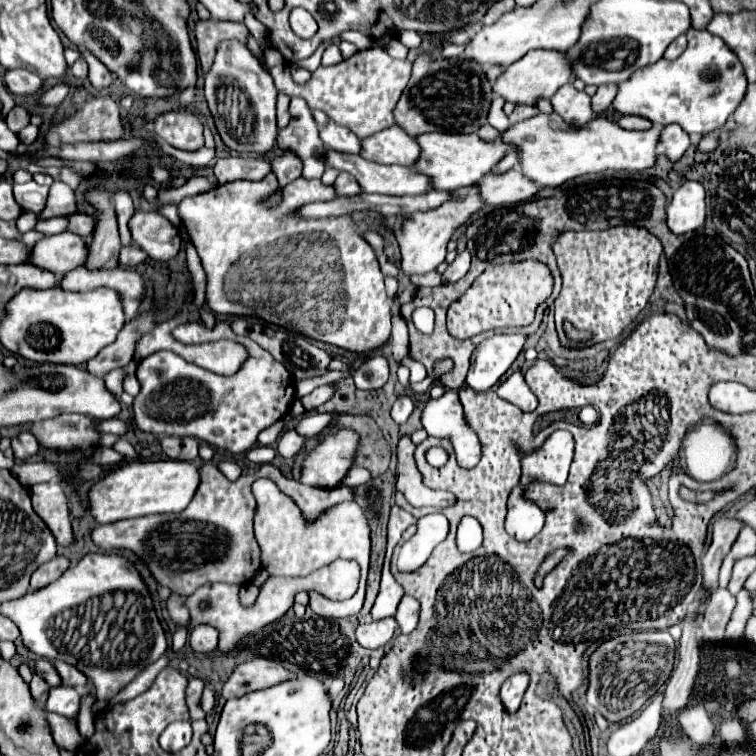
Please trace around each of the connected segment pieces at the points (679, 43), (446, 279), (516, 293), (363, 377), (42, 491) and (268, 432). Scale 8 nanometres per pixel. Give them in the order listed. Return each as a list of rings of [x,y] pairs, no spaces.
[[[680,36],[680,38],[676,38],[676,40],[668,46],[664,58],[668,58],[668,60],[676,60],[684,50],[686,50],[686,36]]]
[[[464,250],[462,254],[458,254],[454,258],[454,262],[442,274],[442,284],[454,284],[454,282],[458,282],[460,278],[464,278],[468,268],[470,268],[470,254]]]
[[[538,260],[488,266],[468,288],[468,292],[448,308],[448,332],[458,340],[466,340],[488,330],[526,326],[534,320],[536,306],[542,304],[550,292],[552,276]]]
[[[374,356],[357,370],[351,371],[351,376],[358,390],[378,390],[388,380],[388,360],[384,356]]]
[[[46,482],[36,484],[30,488],[32,506],[36,514],[46,522],[52,536],[56,538],[58,546],[72,546],[76,542],[72,524],[70,524],[70,512],[68,502],[62,486],[58,482]]]
[[[284,416],[284,418],[278,420],[276,424],[272,424],[272,428],[262,430],[260,436],[258,436],[258,444],[260,444],[260,446],[274,446],[278,434],[280,434],[286,426],[290,426],[290,416]]]

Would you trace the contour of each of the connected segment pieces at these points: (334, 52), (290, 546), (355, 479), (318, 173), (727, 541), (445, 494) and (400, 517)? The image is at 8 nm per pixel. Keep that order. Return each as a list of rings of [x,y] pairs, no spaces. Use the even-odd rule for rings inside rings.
[[[332,44],[332,46],[326,48],[326,52],[322,56],[322,66],[332,66],[332,64],[338,64],[338,62],[342,62],[342,54],[340,54],[338,46]]]
[[[264,478],[256,480],[252,484],[252,492],[258,502],[258,510],[254,518],[254,534],[262,548],[262,563],[270,574],[272,576],[308,576],[314,570],[338,558],[356,560],[362,568],[362,580],[356,596],[352,596],[352,600],[334,602],[324,598],[318,592],[310,592],[310,608],[316,614],[326,618],[344,618],[344,616],[358,614],[364,602],[366,574],[368,574],[368,562],[370,562],[370,524],[368,524],[368,518],[364,516],[364,510],[358,504],[346,502],[330,508],[316,522],[306,522],[296,502],[292,502],[292,498],[280,492],[280,488],[272,480],[264,480]],[[278,562],[286,564],[288,572],[278,572]]]
[[[353,467],[346,475],[342,483],[347,486],[367,484],[372,479],[370,472],[361,467]]]
[[[302,98],[290,100],[290,122],[284,130],[278,132],[278,146],[280,150],[286,150],[286,148],[294,150],[302,158],[304,178],[308,180],[322,178],[326,166],[320,154],[324,154],[326,146],[320,140],[318,126],[312,118],[312,110]]]
[[[720,516],[716,518],[714,522],[714,538],[712,538],[712,544],[702,560],[702,566],[704,566],[704,586],[706,588],[714,588],[718,586],[718,570],[720,570],[720,564],[724,560],[724,556],[730,552],[734,540],[738,538],[740,530],[742,530],[744,522],[740,522],[738,518],[726,518],[726,516]]]
[[[402,436],[398,444],[398,492],[404,494],[404,498],[414,506],[434,506],[436,509],[444,509],[456,503],[454,494],[448,491],[428,490],[422,484],[422,474],[416,468],[414,462],[414,450],[416,444],[410,440],[410,436]]]
[[[398,506],[392,508],[390,522],[388,522],[388,550],[390,550],[390,552],[392,552],[394,546],[398,544],[402,532],[404,532],[410,524],[414,524],[414,522],[416,522],[416,520],[414,520],[414,516],[412,516],[410,512],[400,510]]]

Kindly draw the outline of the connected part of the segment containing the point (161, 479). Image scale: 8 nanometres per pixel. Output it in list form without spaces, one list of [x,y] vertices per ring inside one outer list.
[[[134,460],[118,466],[98,480],[90,492],[90,512],[98,524],[138,518],[148,514],[178,514],[184,510],[200,484],[200,468],[180,460]]]

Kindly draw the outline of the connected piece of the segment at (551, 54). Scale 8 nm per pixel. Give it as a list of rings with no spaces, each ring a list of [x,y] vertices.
[[[532,50],[522,56],[518,62],[510,64],[504,74],[496,80],[494,92],[508,102],[516,104],[536,104],[540,98],[552,98],[556,90],[572,80],[572,62],[566,58],[566,52],[556,50]]]

